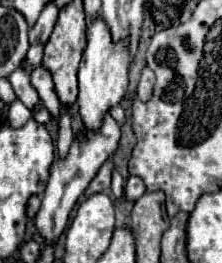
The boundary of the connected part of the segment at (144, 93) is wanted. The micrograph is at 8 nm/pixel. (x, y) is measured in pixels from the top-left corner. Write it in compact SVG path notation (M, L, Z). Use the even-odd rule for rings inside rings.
M144 68L138 84L138 100L148 102L148 98L152 98L152 88L154 88L154 74L150 68Z

